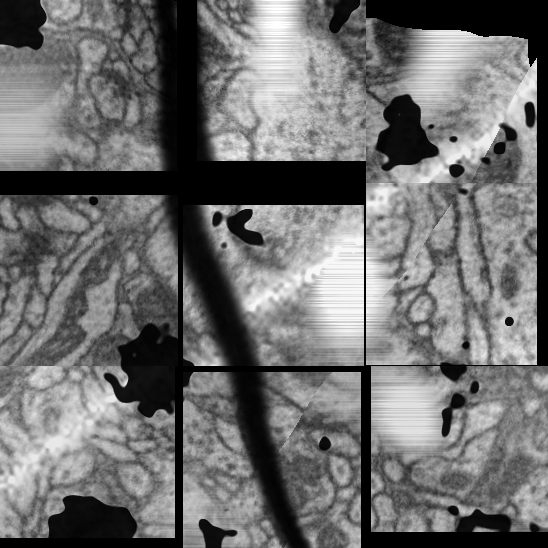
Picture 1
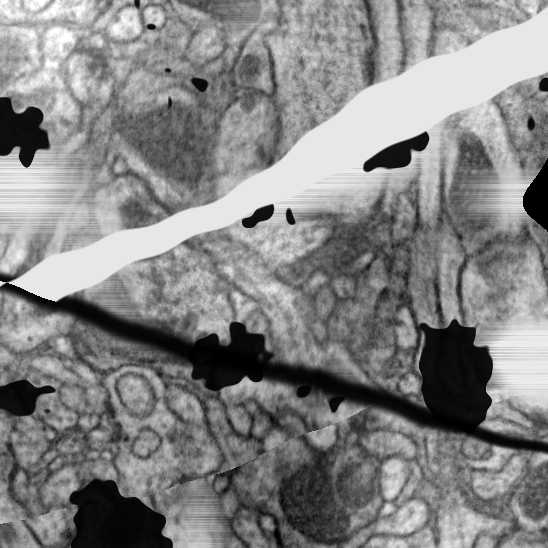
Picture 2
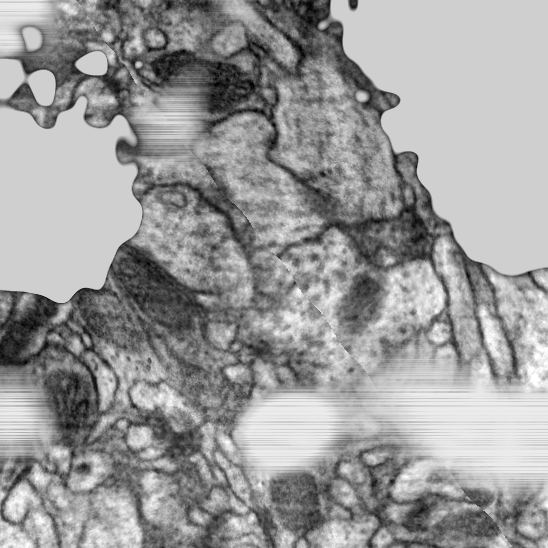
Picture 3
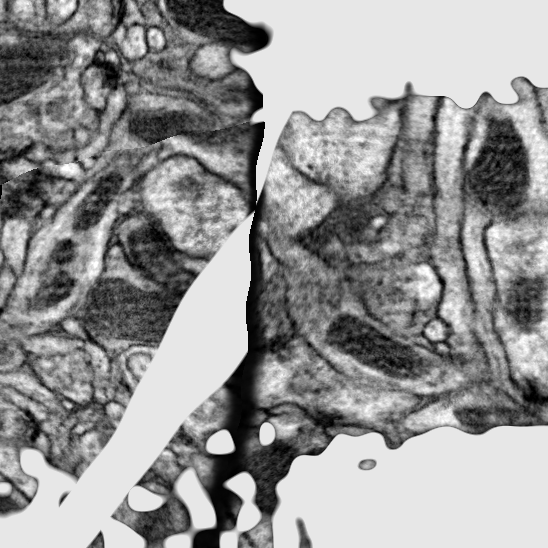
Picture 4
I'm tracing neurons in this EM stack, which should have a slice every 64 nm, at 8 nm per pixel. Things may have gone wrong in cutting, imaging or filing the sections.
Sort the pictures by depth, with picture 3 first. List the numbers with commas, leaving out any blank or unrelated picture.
3, 1, 4, 2

